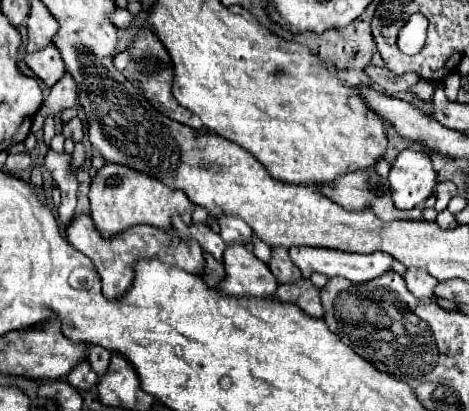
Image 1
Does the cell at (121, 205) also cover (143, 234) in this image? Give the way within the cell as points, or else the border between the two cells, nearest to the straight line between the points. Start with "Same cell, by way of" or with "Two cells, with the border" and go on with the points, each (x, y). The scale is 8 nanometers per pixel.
Two cells, with the border (111, 237), (125, 231), (128, 227), (138, 225), (151, 225), (152, 227), (159, 227), (164, 231), (171, 230)

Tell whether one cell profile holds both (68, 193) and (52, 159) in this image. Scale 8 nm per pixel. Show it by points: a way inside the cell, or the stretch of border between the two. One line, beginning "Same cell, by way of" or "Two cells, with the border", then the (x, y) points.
Same cell, by way of (61, 171)

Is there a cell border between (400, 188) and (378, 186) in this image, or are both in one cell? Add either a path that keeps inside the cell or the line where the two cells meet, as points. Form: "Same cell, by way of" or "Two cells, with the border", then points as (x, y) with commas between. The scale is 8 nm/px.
Two cells, with the border (387, 178), (389, 181), (392, 203), (394, 203), (394, 207), (396, 207), (396, 209), (408, 210), (413, 209), (417, 206), (422, 207)

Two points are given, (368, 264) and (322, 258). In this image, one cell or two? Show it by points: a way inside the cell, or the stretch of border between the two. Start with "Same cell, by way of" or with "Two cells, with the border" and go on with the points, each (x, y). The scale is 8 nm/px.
Same cell, by way of (345, 259)

